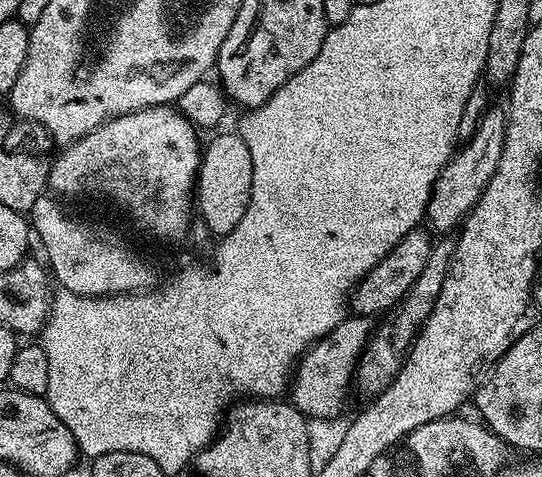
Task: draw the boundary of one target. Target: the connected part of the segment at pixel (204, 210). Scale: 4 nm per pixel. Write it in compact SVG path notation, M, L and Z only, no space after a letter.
M218 131L210 144L204 145L201 153L201 168L197 172L197 187L195 189L195 208L201 216L200 223L209 229L214 237L220 238L231 234L235 226L239 226L239 221L243 219L243 214L247 214L247 202L251 198L251 150L247 150L247 142L236 131Z

